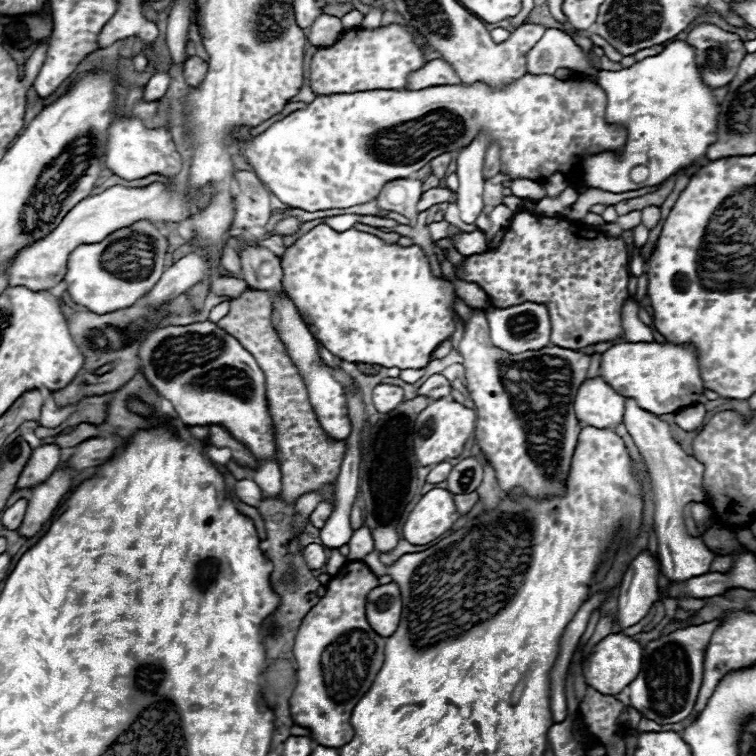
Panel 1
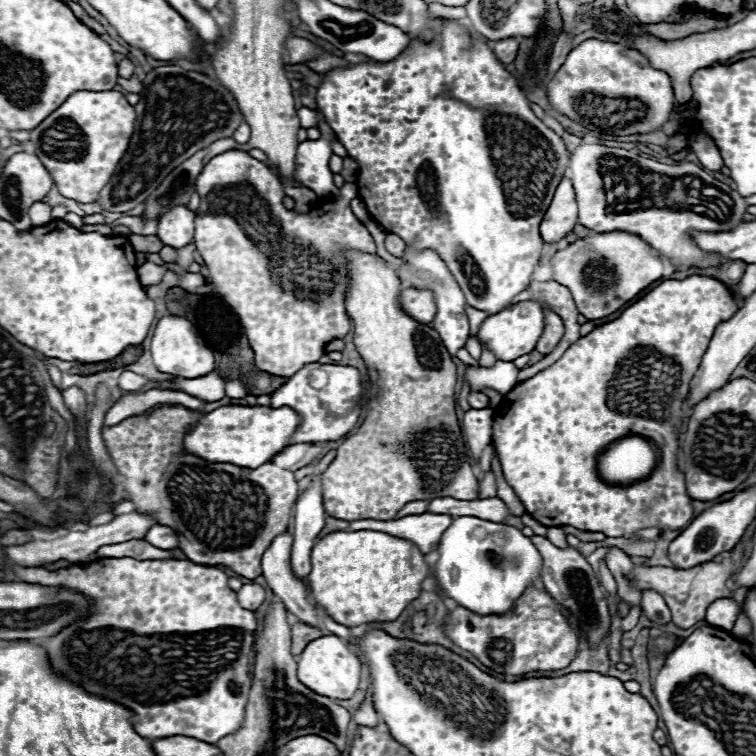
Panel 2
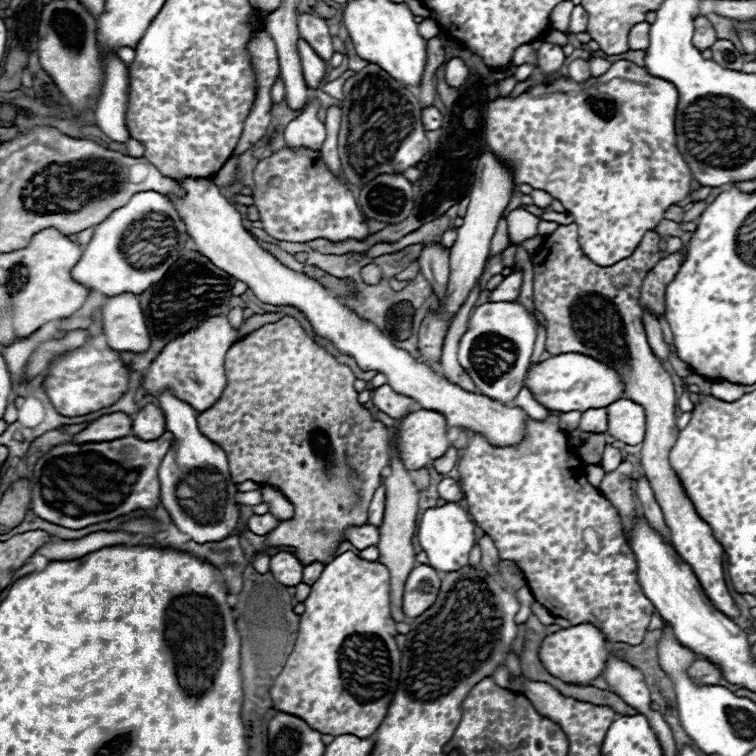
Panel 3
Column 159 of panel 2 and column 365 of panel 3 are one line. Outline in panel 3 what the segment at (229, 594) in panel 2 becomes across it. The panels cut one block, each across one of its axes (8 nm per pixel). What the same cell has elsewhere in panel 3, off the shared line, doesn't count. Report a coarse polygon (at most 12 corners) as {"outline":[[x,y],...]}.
{"outline":[[344,552],[304,600],[274,708],[372,736],[400,676],[390,574]]}

